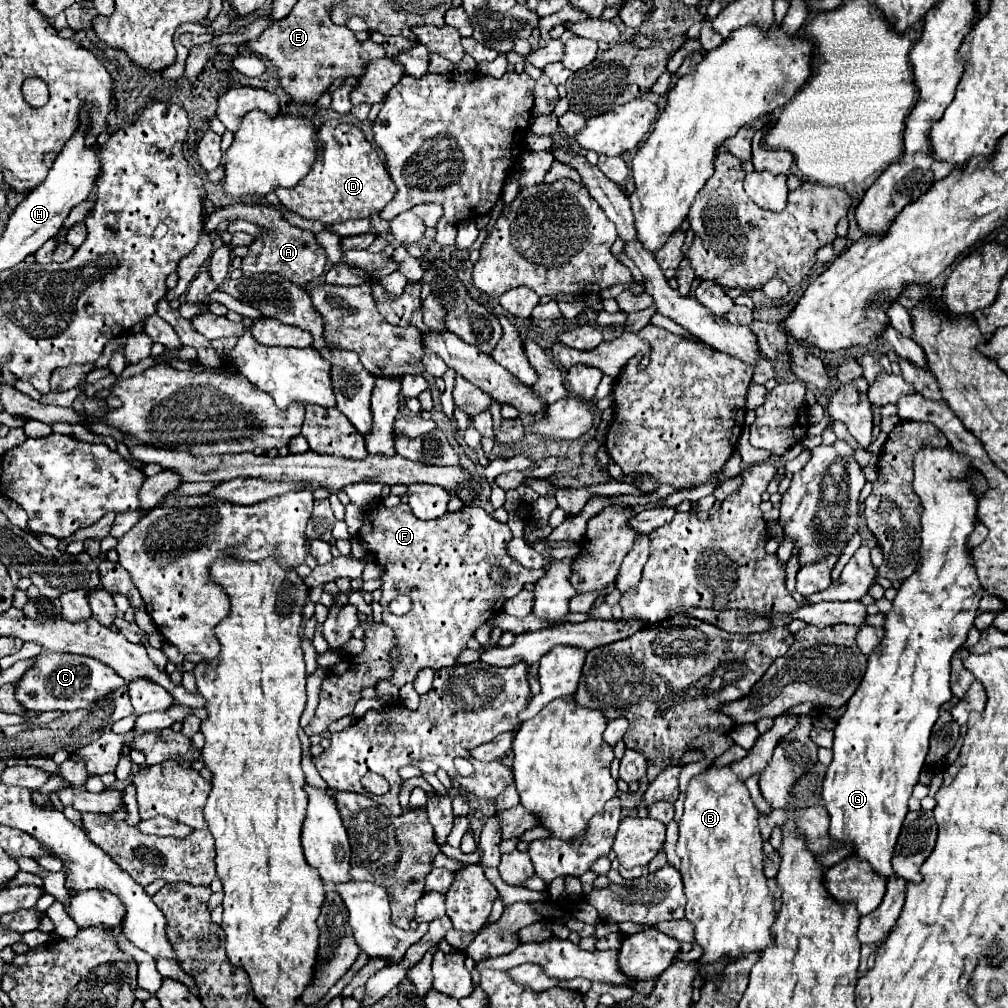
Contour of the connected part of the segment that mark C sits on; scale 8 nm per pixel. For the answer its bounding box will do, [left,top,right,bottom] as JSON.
[18,652,124,712]

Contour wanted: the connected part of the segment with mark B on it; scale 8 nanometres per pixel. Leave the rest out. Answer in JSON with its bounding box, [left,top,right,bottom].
[676,768,776,980]

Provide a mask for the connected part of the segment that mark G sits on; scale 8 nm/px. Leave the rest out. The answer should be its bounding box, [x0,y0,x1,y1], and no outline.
[822,448,984,880]

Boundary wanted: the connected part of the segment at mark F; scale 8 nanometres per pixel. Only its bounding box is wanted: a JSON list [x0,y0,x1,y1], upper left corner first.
[360,504,546,688]

